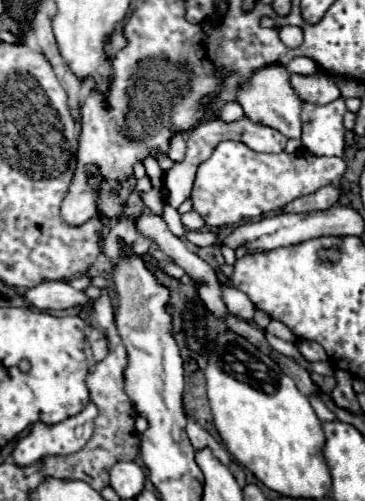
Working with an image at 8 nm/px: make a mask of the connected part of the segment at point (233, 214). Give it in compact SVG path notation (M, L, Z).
M221 141L213 155L203 161L197 169L195 187L191 193L193 211L197 211L205 225L227 227L239 225L243 219L255 219L271 213L281 213L287 203L297 197L311 195L319 187L339 183L345 171L345 161L341 157L317 157L305 149L295 153L257 153L245 143Z

